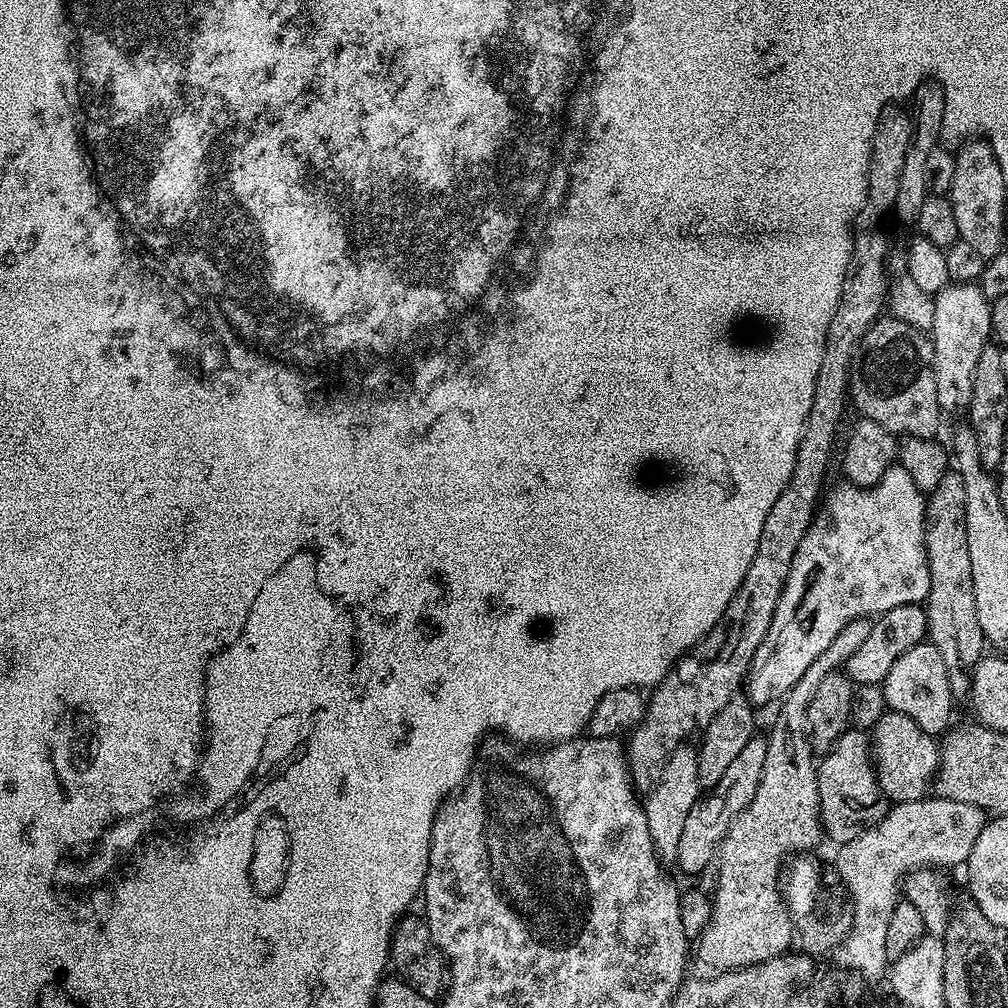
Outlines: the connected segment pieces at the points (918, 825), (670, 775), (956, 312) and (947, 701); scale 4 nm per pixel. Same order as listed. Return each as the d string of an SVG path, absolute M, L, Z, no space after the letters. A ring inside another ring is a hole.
M939 798L911 800L901 804L893 803L884 817L872 828L867 828L858 838L839 845L836 852L836 872L845 884L847 894L856 897L850 917L856 928L852 940L842 951L842 959L848 965L863 968L866 974L876 975L881 965L889 961L886 954L886 929L890 927L890 918L894 914L894 906L902 899L902 881L908 873L916 868L952 868L955 864L963 865L967 861L970 850L974 850L974 842L978 842L978 834L982 834L986 823L985 809L970 806L970 802L954 802Z
M681 746L673 750L672 755L664 761L658 773L658 779L651 785L650 791L647 793L647 795L649 794L648 800L646 796L643 801L646 822L650 826L650 838L656 847L657 856L664 862L675 861L678 854L678 841L682 839L686 818L702 795L698 778L696 748L688 747Z
M949 282L944 289L935 293L934 318L930 329L933 344L934 381L937 387L937 402L945 413L967 409L974 386L974 366L978 364L978 354L990 342L992 336L992 306L989 297L980 289L979 283Z
M915 644L892 666L890 672L886 674L882 685L884 700L891 711L898 714L906 714L906 718L914 718L923 732L929 736L939 737L949 731L952 720L952 703L954 697L950 678L946 670L946 662L942 662L942 654L931 644Z

